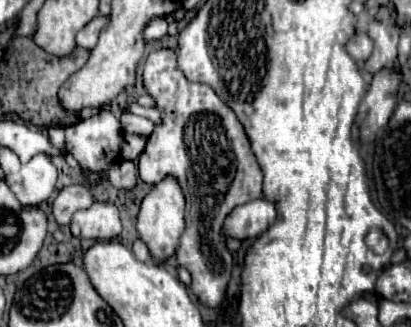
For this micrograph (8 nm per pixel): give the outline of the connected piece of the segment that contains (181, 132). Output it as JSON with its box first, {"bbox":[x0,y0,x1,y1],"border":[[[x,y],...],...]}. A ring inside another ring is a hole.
{"bbox":[140,51,262,309],"border":[[[152,51],[144,63],[142,83],[146,93],[152,95],[162,121],[154,127],[140,155],[140,177],[148,185],[156,185],[166,173],[180,181],[186,197],[186,229],[176,257],[190,271],[190,289],[200,303],[220,309],[232,271],[232,255],[224,247],[222,223],[236,205],[262,197],[262,171],[234,111],[218,99],[212,87],[184,77],[176,63],[176,51]]]}

